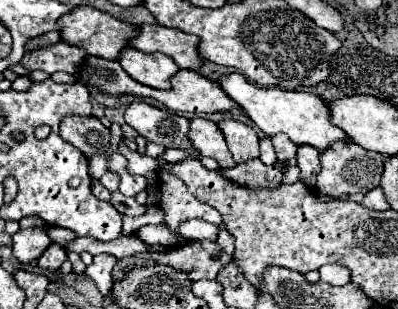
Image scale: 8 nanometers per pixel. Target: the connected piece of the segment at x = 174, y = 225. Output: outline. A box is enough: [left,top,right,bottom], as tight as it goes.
[159,170,221,246]

